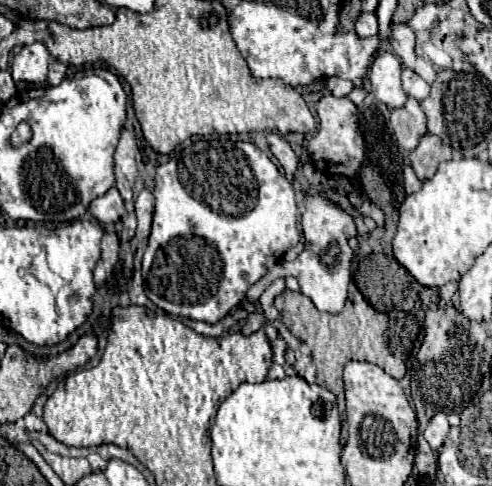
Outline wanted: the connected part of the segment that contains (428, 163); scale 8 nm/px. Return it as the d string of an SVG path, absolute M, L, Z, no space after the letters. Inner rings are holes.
M425 134L419 140L417 150L409 154L411 166L413 166L415 174L419 176L419 180L433 178L439 162L445 162L445 160L451 160L451 158L453 158L453 148L443 144L441 138L433 136L433 134Z

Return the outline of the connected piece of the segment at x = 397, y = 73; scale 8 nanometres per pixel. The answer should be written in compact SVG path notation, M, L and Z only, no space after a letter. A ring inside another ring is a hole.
M379 52L369 68L373 96L387 108L403 108L407 94L401 88L401 62L391 52Z

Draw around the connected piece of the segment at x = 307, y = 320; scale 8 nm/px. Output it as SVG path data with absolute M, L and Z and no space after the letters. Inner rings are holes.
M353 284L349 286L349 298L347 298L343 312L339 312L335 316L315 310L313 302L307 296L303 296L301 292L291 292L291 290L285 290L283 294L279 294L275 298L275 306L281 314L283 324L289 328L289 332L311 348L311 358L317 368L317 384L325 386L327 390L331 390L337 396L341 418L345 418L343 416L345 414L345 396L343 396L341 374L343 374L343 366L347 364L347 360L365 360L365 362L381 366L395 380L403 378L405 364L399 364L395 360L395 356L389 352L387 338L385 338L387 314L373 310L369 304L367 304L367 310L363 310L365 300ZM301 324L303 324L303 334L301 334Z

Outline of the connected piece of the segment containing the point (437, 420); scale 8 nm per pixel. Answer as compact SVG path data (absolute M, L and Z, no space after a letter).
M439 412L439 414L435 414L435 416L431 418L431 422L429 422L429 426L425 428L425 434L423 434L423 436L425 436L425 440L429 442L429 446L437 452L437 450L443 446L447 434L449 434L447 414Z

